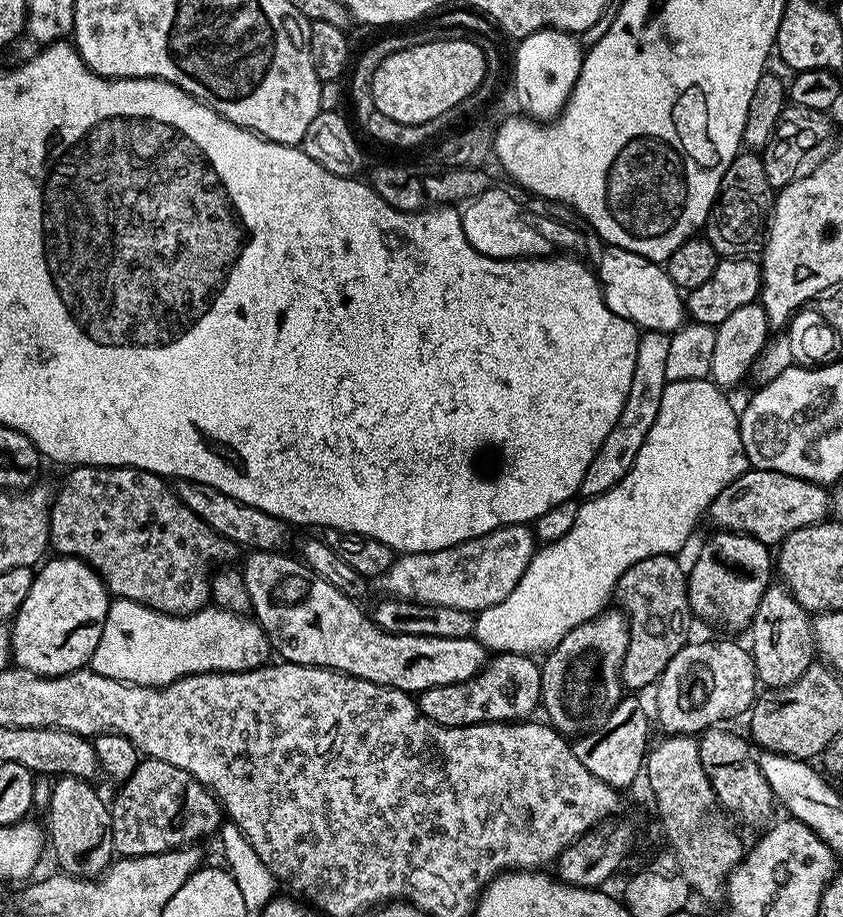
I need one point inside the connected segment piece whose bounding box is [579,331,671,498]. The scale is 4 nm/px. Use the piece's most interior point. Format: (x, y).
(616, 455)

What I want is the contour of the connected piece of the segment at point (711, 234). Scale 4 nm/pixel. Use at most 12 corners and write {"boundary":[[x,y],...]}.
{"boundary":[[763,159],[730,162],[706,239],[721,258],[762,244],[774,207]]}

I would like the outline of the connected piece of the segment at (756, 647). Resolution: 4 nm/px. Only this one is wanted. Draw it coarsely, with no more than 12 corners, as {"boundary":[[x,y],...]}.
{"boundary":[[783,583],[752,619],[752,661],[765,689],[814,663],[810,614]]}

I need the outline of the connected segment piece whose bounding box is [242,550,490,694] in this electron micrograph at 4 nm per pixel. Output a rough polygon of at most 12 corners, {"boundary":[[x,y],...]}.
{"boundary":[[249,551],[281,661],[419,694],[466,682],[472,636],[383,632],[295,555]]}

